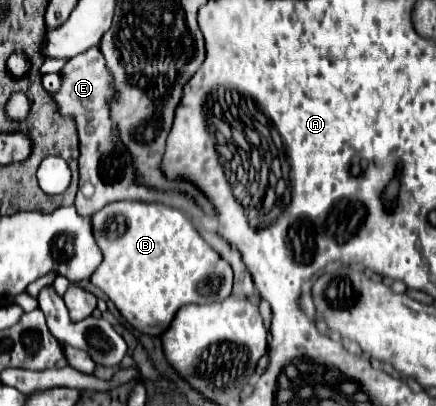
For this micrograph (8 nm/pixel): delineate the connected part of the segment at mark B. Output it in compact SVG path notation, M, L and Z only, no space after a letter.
M112 202L92 216L92 232L104 260L90 276L90 282L114 302L138 332L160 336L180 306L222 302L230 296L230 264L198 234L192 220L176 208L156 202Z

